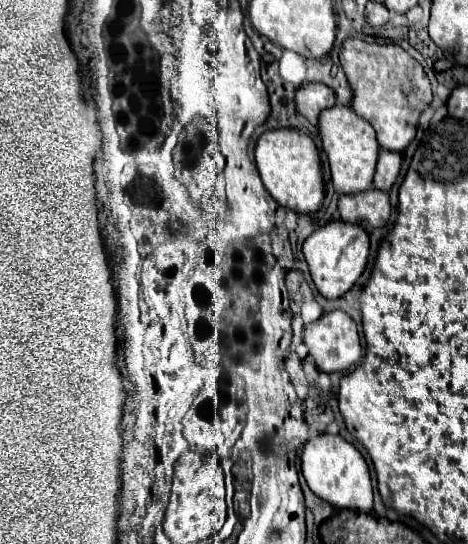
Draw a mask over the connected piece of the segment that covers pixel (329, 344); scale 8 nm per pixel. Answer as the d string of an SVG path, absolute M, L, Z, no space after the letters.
M340 309L324 313L318 321L310 323L306 327L306 331L304 331L304 343L306 343L308 351L310 351L310 355L314 357L318 371L324 371L324 373L350 369L360 359L360 353L362 353L362 345L360 345L360 335L358 335L356 323Z

